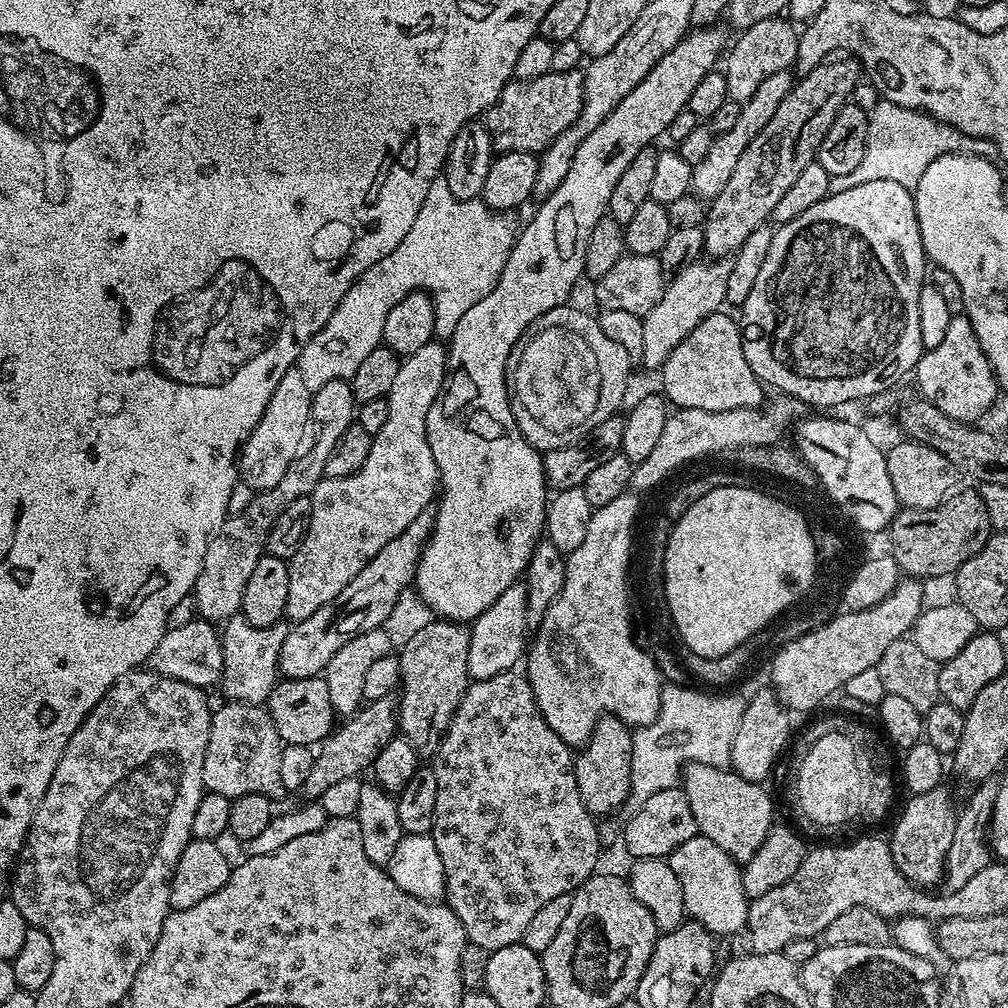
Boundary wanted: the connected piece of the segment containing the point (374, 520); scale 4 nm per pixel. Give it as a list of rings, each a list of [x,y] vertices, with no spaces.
[[[432,339],[426,346],[414,350],[414,354],[403,357],[398,366],[398,375],[394,378],[394,386],[390,386],[387,394],[387,402],[390,406],[390,418],[386,418],[386,426],[378,430],[378,434],[372,437],[370,455],[366,462],[354,474],[346,478],[325,478],[318,482],[313,490],[312,513],[310,514],[310,526],[302,538],[302,546],[292,559],[288,561],[290,570],[290,594],[286,594],[285,617],[295,622],[310,618],[314,610],[322,610],[358,574],[362,574],[362,566],[386,546],[386,542],[394,542],[422,510],[426,510],[438,496],[438,473],[434,454],[430,454],[430,442],[426,438],[426,414],[430,414],[430,406],[440,393],[440,387],[444,385],[444,375],[448,372],[448,349],[439,339]]]

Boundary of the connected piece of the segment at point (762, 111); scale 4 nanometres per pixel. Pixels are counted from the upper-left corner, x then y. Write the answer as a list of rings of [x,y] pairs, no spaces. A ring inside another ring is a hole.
[[[791,71],[770,74],[770,78],[766,78],[766,82],[762,82],[762,86],[758,86],[758,90],[754,90],[754,94],[750,94],[750,98],[741,103],[738,122],[734,122],[731,130],[719,133],[713,139],[706,158],[692,165],[691,195],[710,202],[715,196],[722,194],[726,182],[730,182],[730,174],[734,174],[734,166],[738,166],[738,158],[742,158],[746,146],[750,146],[750,142],[754,142],[754,138],[762,134],[762,126],[766,126],[766,122],[774,118],[774,110],[778,110],[778,102],[782,102],[782,98],[786,98],[786,94],[791,90],[794,83],[792,75]]]

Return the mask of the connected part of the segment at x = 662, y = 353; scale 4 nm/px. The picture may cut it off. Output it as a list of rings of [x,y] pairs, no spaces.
[[[712,258],[705,262],[697,262],[686,266],[680,272],[675,273],[667,281],[662,298],[654,310],[650,310],[642,318],[642,358],[639,363],[648,368],[663,369],[666,358],[682,342],[686,336],[707,316],[721,311],[725,307],[726,278],[730,278],[731,259]]]

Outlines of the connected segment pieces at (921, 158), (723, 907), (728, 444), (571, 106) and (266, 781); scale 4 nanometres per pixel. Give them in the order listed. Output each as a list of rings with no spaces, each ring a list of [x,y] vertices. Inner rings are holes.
[[[881,99],[868,117],[868,137],[866,154],[862,162],[850,174],[832,177],[829,193],[850,190],[850,186],[862,186],[862,182],[890,180],[898,182],[908,189],[915,189],[918,178],[934,158],[951,152],[966,152],[974,156],[991,157],[994,145],[991,140],[981,140],[974,136],[962,135],[954,126],[942,124],[933,116],[913,108],[902,106]]]
[[[698,834],[690,838],[690,842],[682,842],[682,846],[667,857],[667,862],[682,886],[684,911],[691,919],[706,926],[706,930],[716,938],[732,938],[744,931],[750,898],[742,886],[741,865],[732,860],[722,846]]]
[[[783,394],[773,395],[773,400],[769,399],[763,406],[754,408],[739,408],[738,410],[694,410],[693,408],[682,408],[673,411],[669,415],[666,427],[662,430],[662,435],[654,451],[646,458],[642,458],[642,462],[635,465],[632,470],[631,487],[637,493],[644,494],[647,488],[656,488],[675,468],[680,468],[683,464],[688,464],[691,460],[700,460],[703,456],[712,456],[715,452],[724,452],[727,450],[735,450],[742,447],[762,446],[763,444],[775,444],[783,441],[785,438],[784,431],[791,429],[793,425],[801,419],[802,405],[799,400],[795,400],[793,396]]]
[[[547,72],[533,80],[511,79],[502,94],[490,105],[482,123],[488,128],[492,147],[501,152],[535,152],[537,154],[551,146],[554,138],[562,134],[576,121],[584,105],[584,74],[575,72]]]
[[[224,702],[221,705],[220,709],[217,707],[212,713],[212,729],[210,730],[210,738],[206,746],[206,758],[202,762],[202,782],[204,783],[205,789],[214,794],[222,794],[229,798],[245,796],[246,794],[262,794],[263,796],[271,797],[273,795],[272,792],[279,793],[281,786],[280,775],[278,774],[278,762],[282,762],[282,754],[280,753],[282,741],[278,730],[274,726],[274,722],[270,718],[267,707],[258,704],[237,704],[235,702]]]

